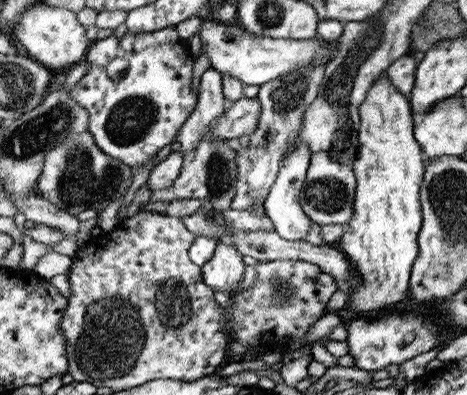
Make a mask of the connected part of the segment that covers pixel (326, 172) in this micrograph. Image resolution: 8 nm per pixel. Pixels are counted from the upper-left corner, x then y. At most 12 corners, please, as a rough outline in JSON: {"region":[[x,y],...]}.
{"region":[[311,155],[299,203],[313,223],[347,224],[352,165]]}

